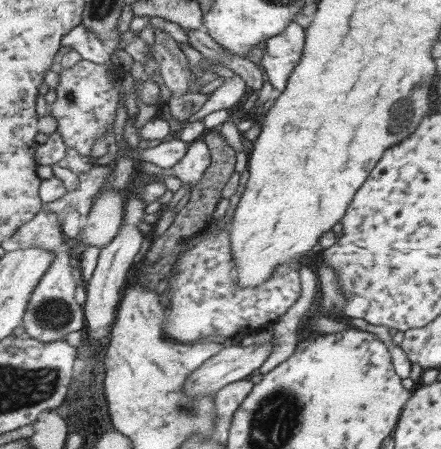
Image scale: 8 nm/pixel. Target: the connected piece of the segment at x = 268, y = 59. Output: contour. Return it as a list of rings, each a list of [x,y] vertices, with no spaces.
[[[291,21],[277,36],[267,40],[262,50],[261,66],[274,88],[283,92],[291,71],[297,66],[305,48],[304,29]]]

